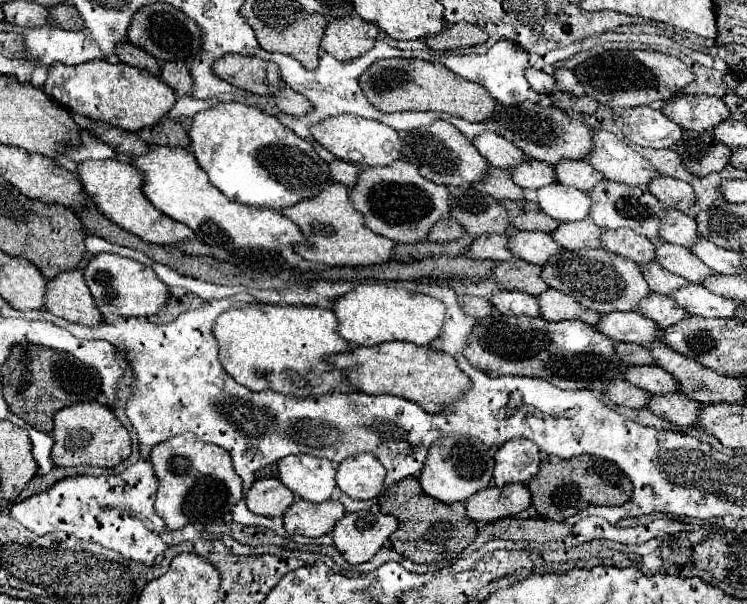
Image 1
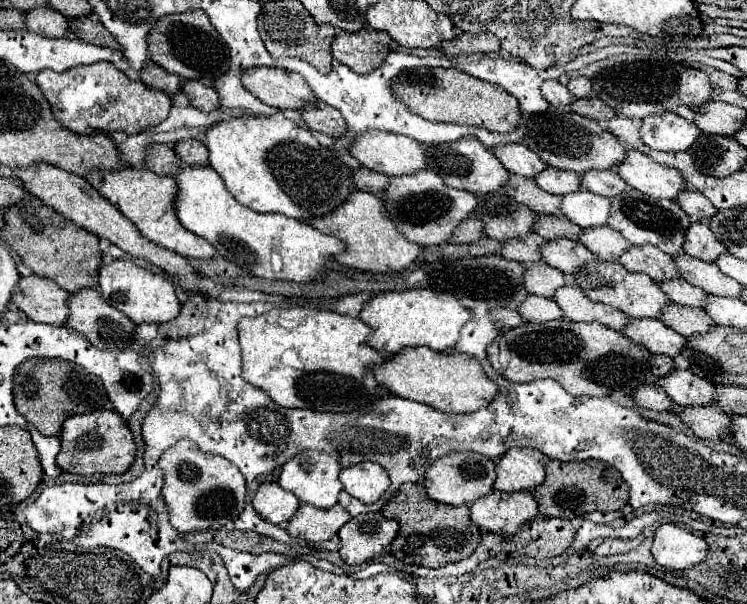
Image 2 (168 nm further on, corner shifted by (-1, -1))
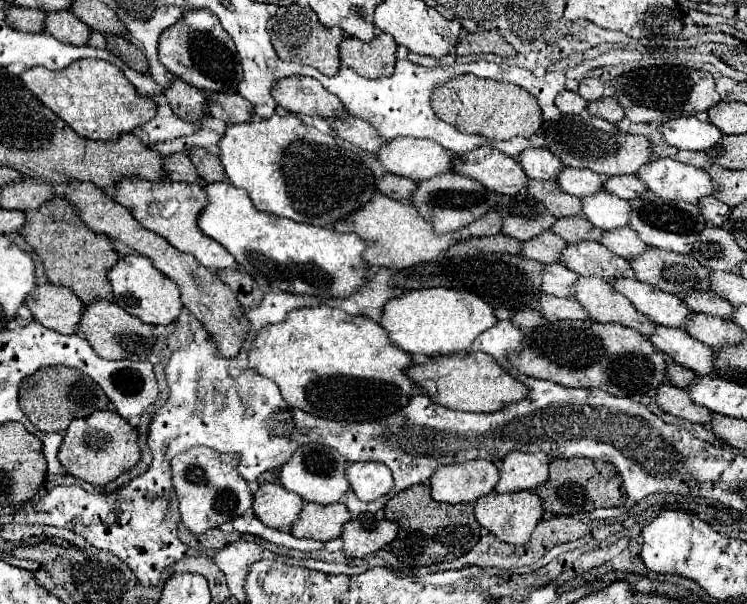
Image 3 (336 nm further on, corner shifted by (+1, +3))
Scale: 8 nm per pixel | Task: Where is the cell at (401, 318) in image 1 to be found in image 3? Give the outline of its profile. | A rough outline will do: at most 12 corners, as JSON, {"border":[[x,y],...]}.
{"border":[[409,290],[383,306],[389,340],[461,354],[493,326],[471,292]]}

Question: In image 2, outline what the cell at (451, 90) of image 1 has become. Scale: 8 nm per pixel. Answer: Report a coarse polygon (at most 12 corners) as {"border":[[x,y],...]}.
{"border":[[455,68],[399,74],[393,92],[431,122],[507,134],[517,98]]}

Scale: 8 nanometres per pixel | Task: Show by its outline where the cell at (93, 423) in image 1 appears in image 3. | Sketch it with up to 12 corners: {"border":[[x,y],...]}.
{"border":[[111,410],[75,418],[57,454],[107,484],[137,464],[137,430]]}

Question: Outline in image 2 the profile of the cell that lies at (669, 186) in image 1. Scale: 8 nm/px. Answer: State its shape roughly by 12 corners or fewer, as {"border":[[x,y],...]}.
{"border":[[683,190],[677,204],[693,220],[711,220],[715,206],[695,190]]}

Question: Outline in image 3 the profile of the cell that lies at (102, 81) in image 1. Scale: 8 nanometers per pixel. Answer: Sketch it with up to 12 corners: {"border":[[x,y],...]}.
{"border":[[107,60],[21,80],[83,138],[117,140],[157,114]]}

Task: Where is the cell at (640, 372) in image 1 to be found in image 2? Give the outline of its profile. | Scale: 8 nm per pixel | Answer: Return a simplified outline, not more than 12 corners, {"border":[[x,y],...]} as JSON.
{"border":[[691,370],[659,378],[679,406],[715,404],[715,386]]}

